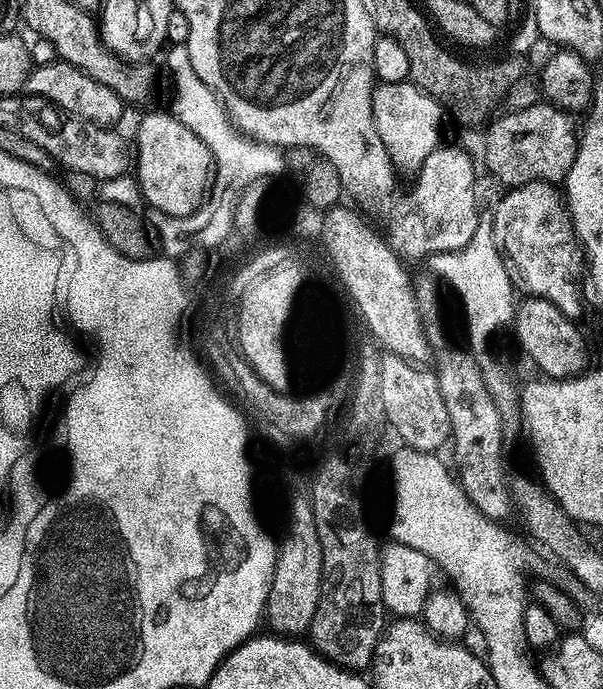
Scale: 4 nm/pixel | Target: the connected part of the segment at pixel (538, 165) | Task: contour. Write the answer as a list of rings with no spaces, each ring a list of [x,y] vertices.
[[[547,102],[509,111],[508,115],[487,127],[487,171],[508,188],[534,180],[563,181],[576,161],[578,128],[572,125],[572,120],[573,117],[563,108]]]

